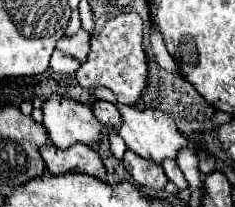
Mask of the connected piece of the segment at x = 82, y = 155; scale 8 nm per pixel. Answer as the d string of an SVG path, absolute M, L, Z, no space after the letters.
M76 143L70 149L58 149L54 145L46 145L42 151L42 157L46 161L46 167L52 175L62 175L62 173L88 173L100 181L106 181L106 167L98 155L88 145Z

